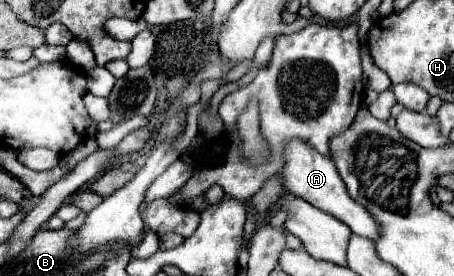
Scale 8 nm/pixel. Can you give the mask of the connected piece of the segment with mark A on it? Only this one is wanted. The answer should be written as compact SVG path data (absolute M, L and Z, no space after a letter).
M295 139L295 141L287 143L285 159L287 159L287 165L281 171L281 177L283 177L285 189L291 195L297 195L297 197L309 201L311 205L315 205L317 209L341 219L359 237L369 237L371 241L377 241L377 237L379 237L377 221L373 221L373 215L363 205L357 205L357 201L353 201L353 197L349 197L349 191L345 189L345 181L341 181L341 175L337 173L337 167L333 165L333 161L329 157L323 157L321 153L317 153L317 149L313 149L309 143Z

